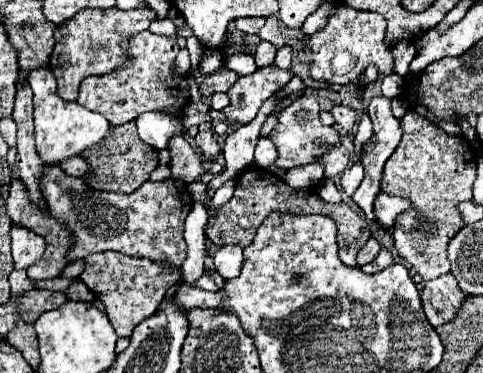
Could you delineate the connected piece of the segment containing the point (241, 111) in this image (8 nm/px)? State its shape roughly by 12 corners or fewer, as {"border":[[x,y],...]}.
{"border":[[275,65],[239,77],[227,93],[227,121],[243,125],[293,75]]}

